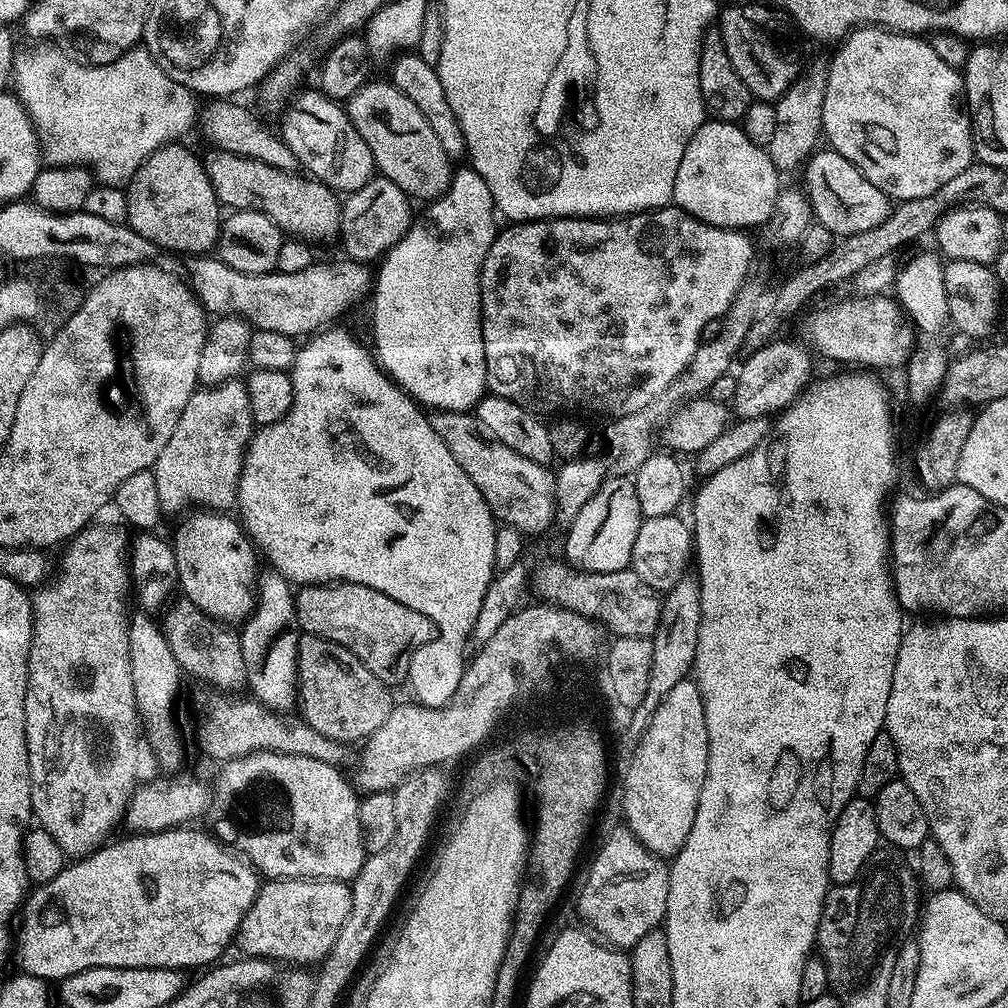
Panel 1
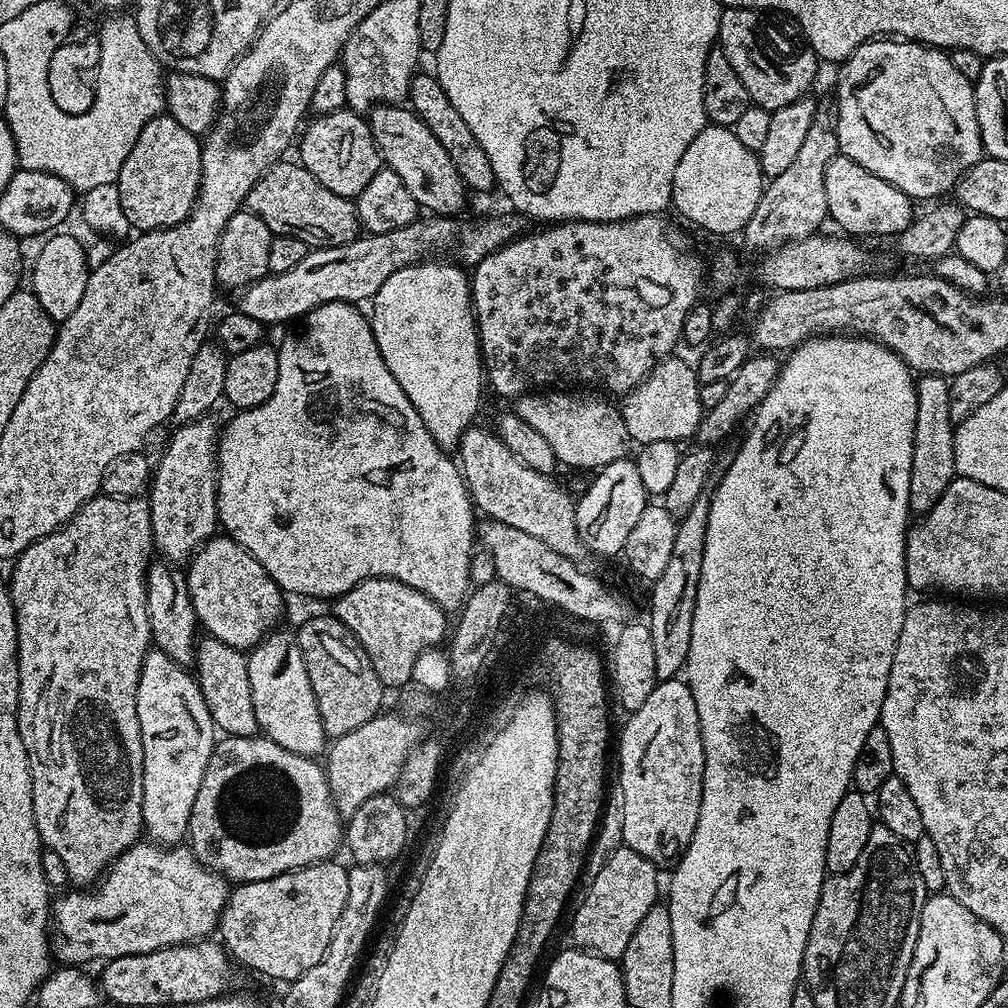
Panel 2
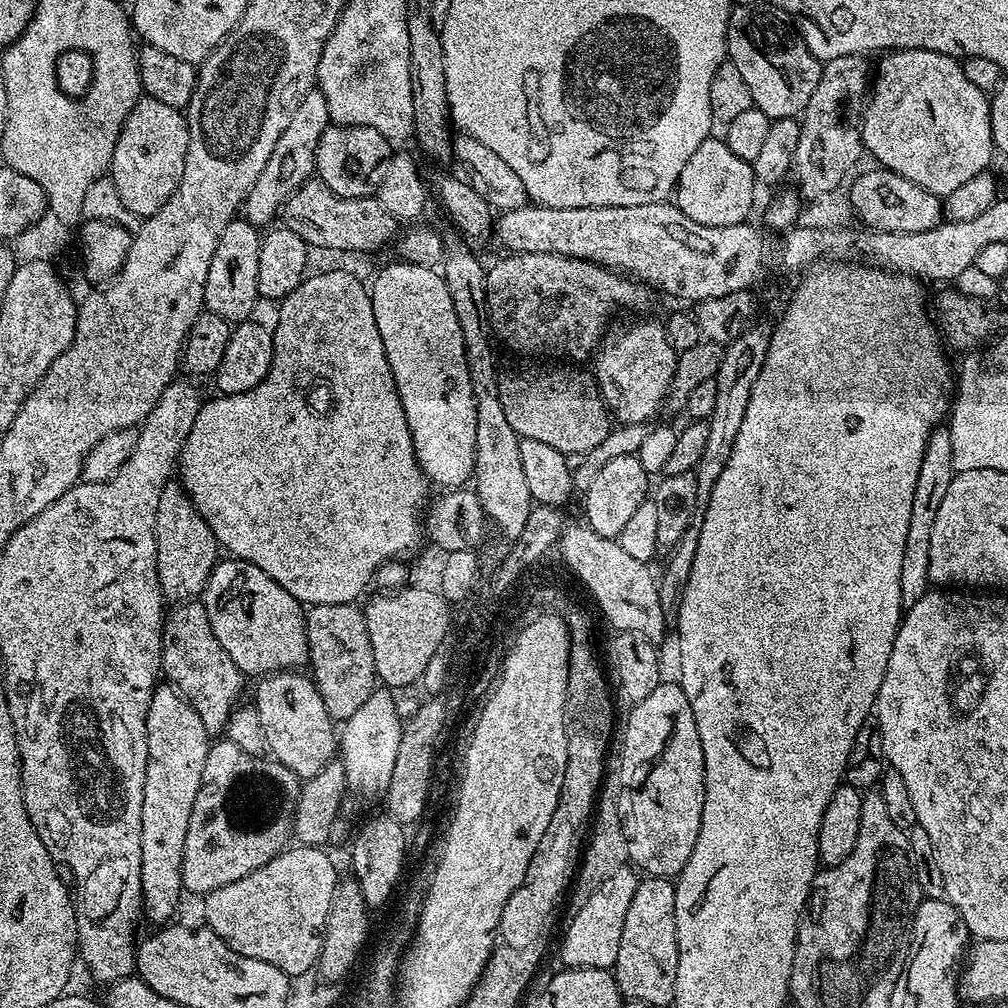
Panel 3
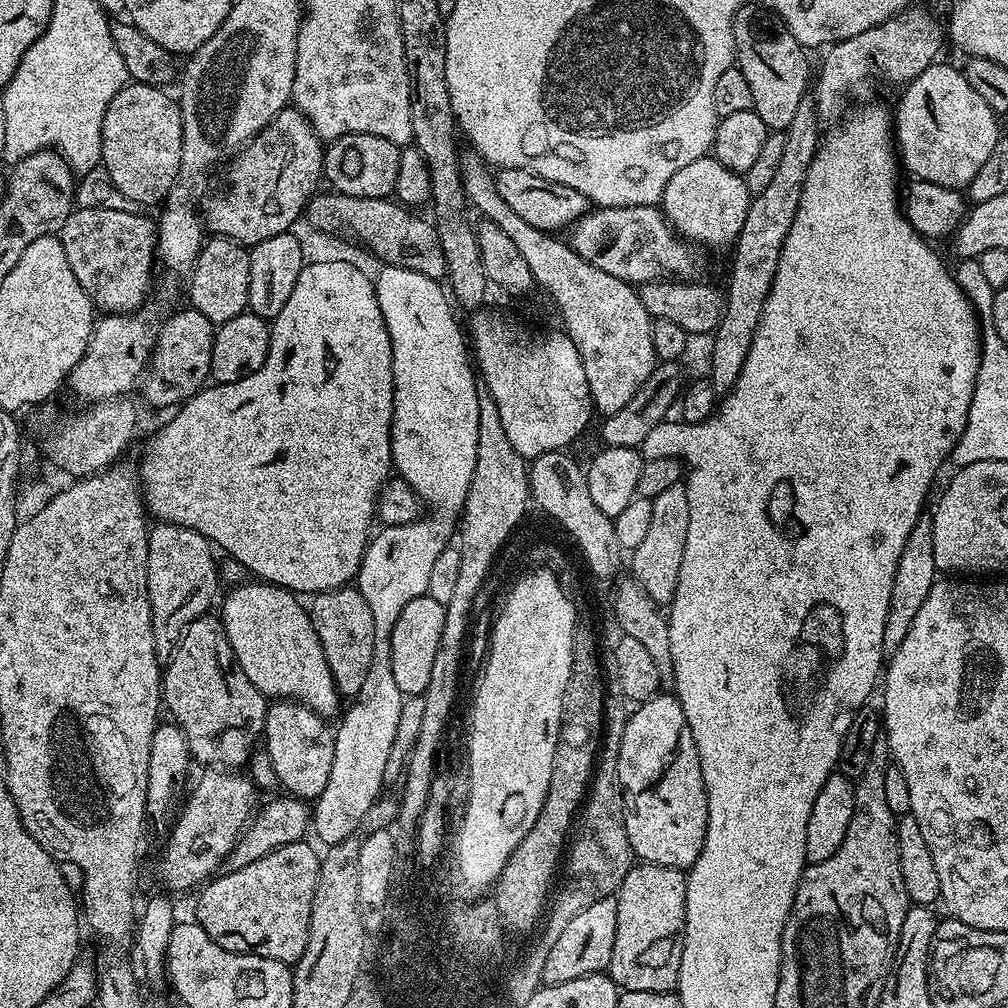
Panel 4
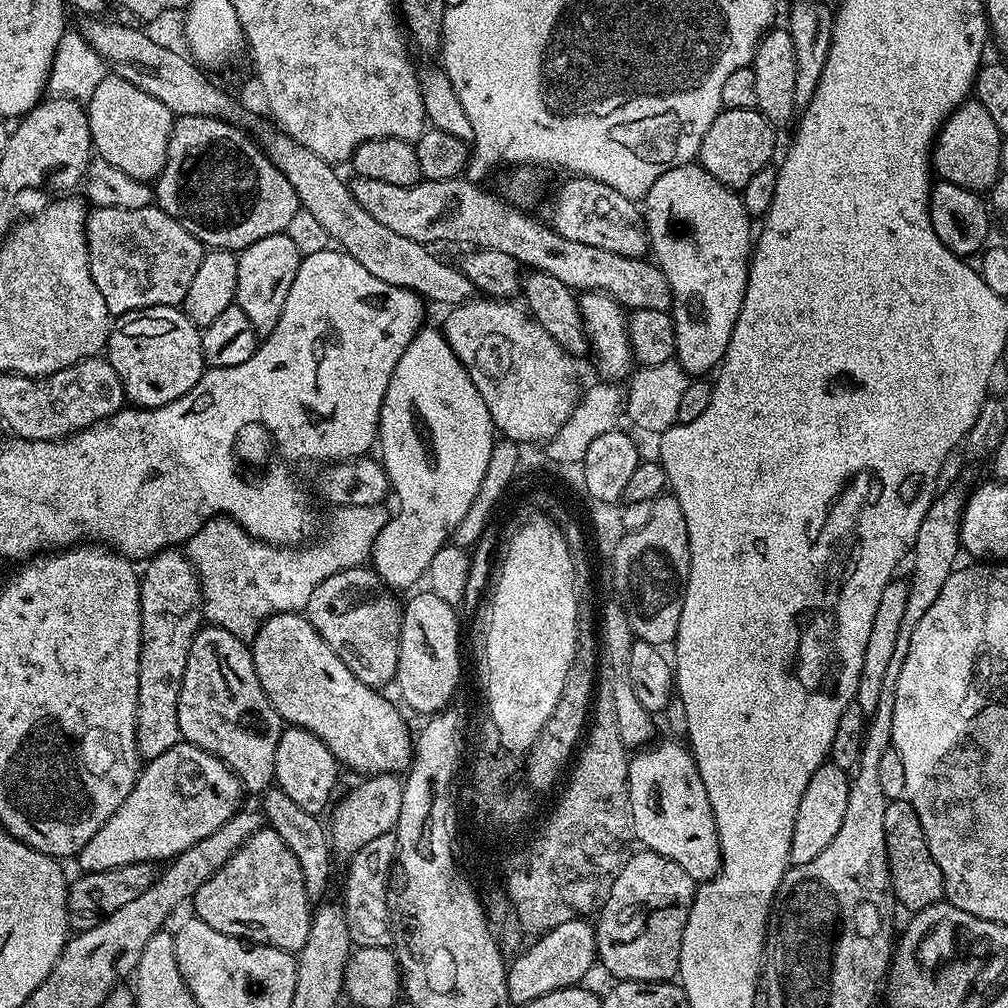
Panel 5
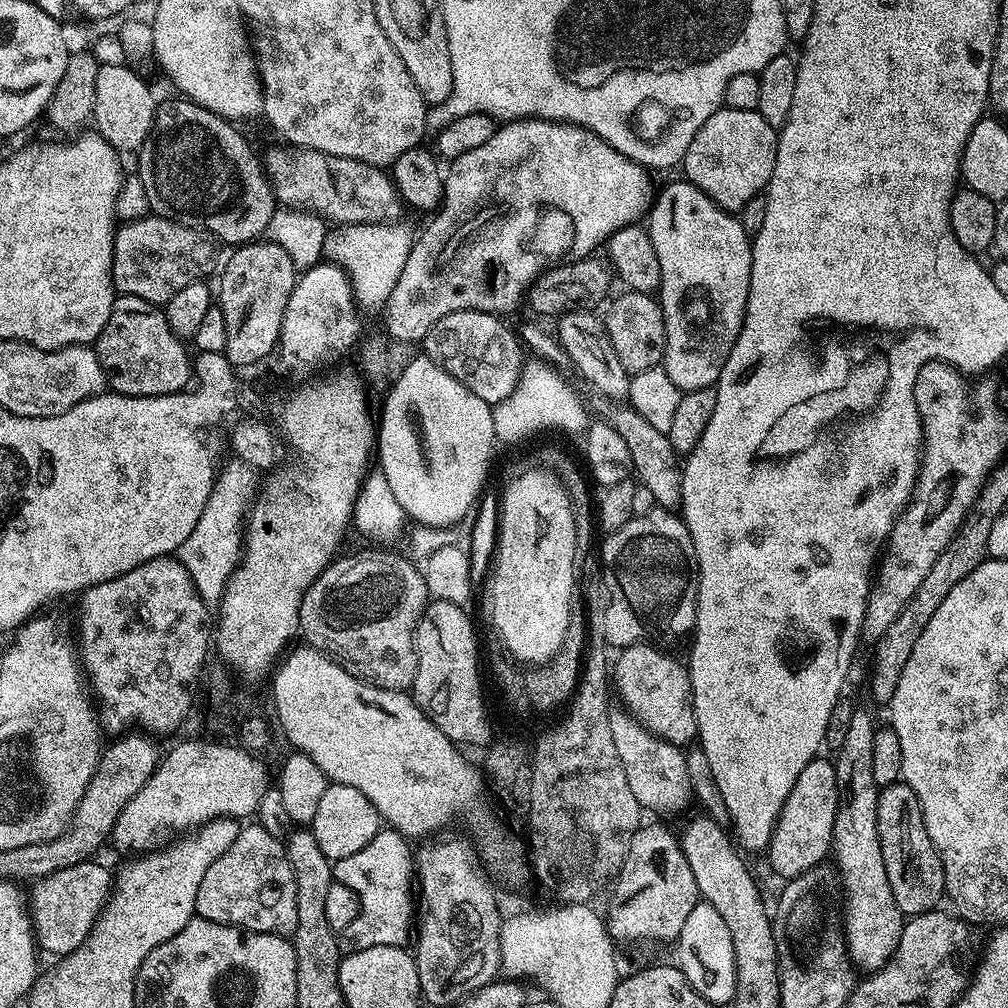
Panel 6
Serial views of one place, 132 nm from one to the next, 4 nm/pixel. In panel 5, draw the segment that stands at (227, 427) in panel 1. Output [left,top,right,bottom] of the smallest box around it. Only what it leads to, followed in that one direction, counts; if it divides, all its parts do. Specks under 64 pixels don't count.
[136,548,205,762]

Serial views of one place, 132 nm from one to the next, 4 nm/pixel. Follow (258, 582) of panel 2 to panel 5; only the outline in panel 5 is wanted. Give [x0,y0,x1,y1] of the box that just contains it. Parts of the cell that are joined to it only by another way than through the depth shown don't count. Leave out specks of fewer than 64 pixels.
[250,612,414,777]

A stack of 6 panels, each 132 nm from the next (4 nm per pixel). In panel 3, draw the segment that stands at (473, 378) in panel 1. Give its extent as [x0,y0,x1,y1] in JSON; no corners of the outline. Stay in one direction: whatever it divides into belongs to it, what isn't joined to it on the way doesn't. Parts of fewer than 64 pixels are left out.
[370,263,476,490]

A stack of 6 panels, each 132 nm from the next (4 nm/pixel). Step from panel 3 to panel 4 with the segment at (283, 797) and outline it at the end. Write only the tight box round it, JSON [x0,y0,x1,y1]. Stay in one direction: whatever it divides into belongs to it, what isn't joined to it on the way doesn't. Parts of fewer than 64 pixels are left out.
[160,770,258,892]

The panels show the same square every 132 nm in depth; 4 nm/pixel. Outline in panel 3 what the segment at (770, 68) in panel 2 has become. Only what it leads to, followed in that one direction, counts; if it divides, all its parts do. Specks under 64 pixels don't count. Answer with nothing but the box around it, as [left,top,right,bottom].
[727,6,821,120]

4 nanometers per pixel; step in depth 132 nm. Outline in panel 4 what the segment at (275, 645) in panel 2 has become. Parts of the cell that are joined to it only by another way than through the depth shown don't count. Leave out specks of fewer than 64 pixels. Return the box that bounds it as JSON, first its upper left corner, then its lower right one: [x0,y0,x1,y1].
[262,699,336,802]

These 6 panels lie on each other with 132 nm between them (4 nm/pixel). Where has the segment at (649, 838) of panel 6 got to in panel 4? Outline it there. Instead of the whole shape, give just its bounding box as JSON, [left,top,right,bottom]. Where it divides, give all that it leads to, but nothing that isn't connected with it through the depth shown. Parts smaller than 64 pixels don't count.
[607,863,687,992]

